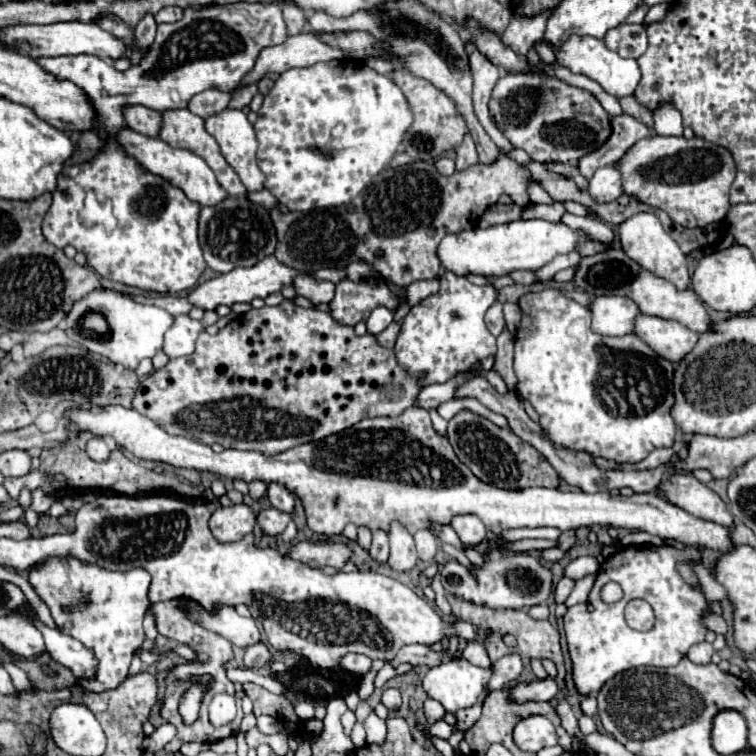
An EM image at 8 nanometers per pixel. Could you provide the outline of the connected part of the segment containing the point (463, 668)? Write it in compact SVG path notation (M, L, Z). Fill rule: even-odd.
M459 658L433 666L423 678L423 688L427 696L441 702L447 712L457 712L477 702L489 678L491 670L477 668L465 658Z

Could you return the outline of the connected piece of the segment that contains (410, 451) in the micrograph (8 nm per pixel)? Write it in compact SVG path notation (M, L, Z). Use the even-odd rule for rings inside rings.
M93 406L89 410L69 408L65 418L83 432L113 438L121 448L143 460L165 462L199 472L213 472L221 478L241 478L245 482L279 482L301 498L309 528L325 536L341 534L349 522L367 526L369 530L383 528L387 532L391 520L399 520L413 534L419 528L427 528L429 520L449 524L455 514L477 514L491 532L525 526L555 526L559 530L613 526L649 532L659 538L671 538L687 546L709 548L721 554L735 550L731 540L735 526L721 526L695 518L679 506L663 500L655 492L633 494L625 498L621 494L613 496L609 492L587 494L581 490L563 492L559 488L501 490L493 484L485 484L453 454L449 440L433 430L429 412L421 406L411 406L397 418L365 418L339 434L289 448L273 456L241 450L223 450L217 454L211 450L211 446L193 438L167 434L153 420L137 414L133 408L123 406Z

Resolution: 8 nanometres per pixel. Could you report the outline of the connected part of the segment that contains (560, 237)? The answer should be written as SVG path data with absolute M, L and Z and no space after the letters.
M515 220L491 228L461 230L457 234L445 234L437 246L437 258L447 272L457 276L507 276L513 270L537 270L551 262L557 254L567 254L579 248L581 256L593 256L605 250L605 244L591 242L581 232L571 230L563 222L551 224L545 220Z

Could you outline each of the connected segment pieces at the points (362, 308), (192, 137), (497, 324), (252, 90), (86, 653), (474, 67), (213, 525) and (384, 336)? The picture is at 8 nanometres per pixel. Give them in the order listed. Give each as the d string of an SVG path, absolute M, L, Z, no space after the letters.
M343 280L337 284L335 298L331 300L331 316L341 322L355 326L361 320L367 320L375 306L385 306L389 310L397 310L399 300L389 292L385 284L355 284L351 280Z
M187 108L163 112L163 128L161 128L161 132L159 132L159 138L161 138L163 142L167 142L169 146L173 146L173 148L185 148L185 150L197 154L199 158L203 158L203 160L207 162L207 166L215 172L215 178L217 178L217 182L221 184L221 188L223 188L229 196L247 196L247 188L241 184L241 180L237 178L237 174L233 172L233 168L231 168L231 166L225 162L225 158L221 156L217 142L205 132L203 118L201 118L201 116L191 114Z
M495 302L495 304L487 310L487 314L485 314L485 324L487 324L487 328L489 328L489 332L491 332L493 336L499 336L499 334L501 334L503 326L505 326L505 320L503 320L503 310L501 310L501 304L499 304L499 302Z
M257 82L245 84L243 88L231 94L231 108L245 108L255 94L257 94Z
M33 618L33 622L37 622L37 630L41 630L41 634L45 638L45 650L55 662L67 666L75 678L81 678L81 676L93 678L95 676L97 660L91 650L87 650L79 640L75 640L55 628L49 628L39 618Z
M467 46L467 54L469 54L471 72L473 72L473 106L475 106L475 114L481 122L481 126L485 128L485 132L491 136L491 140L503 152L509 152L513 146L501 134L501 130L495 126L495 122L491 120L491 114L487 110L491 90L493 90L497 78L499 78L499 68L493 66L493 62L489 62L489 58L485 58L485 54L477 54L477 50L473 50L473 46Z
M235 504L229 508L219 506L209 520L209 528L219 542L235 542L249 534L255 522L257 512L247 504Z
M391 322L391 324L389 324L389 326L387 326L379 336L377 336L377 342L379 342L381 346L385 346L385 348L393 350L399 330L401 330L401 324L399 324L399 322Z

